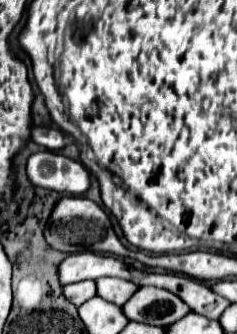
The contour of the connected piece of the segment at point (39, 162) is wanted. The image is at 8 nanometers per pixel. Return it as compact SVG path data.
M54 151L32 155L26 169L34 185L60 193L84 195L92 185L92 175L80 161Z

